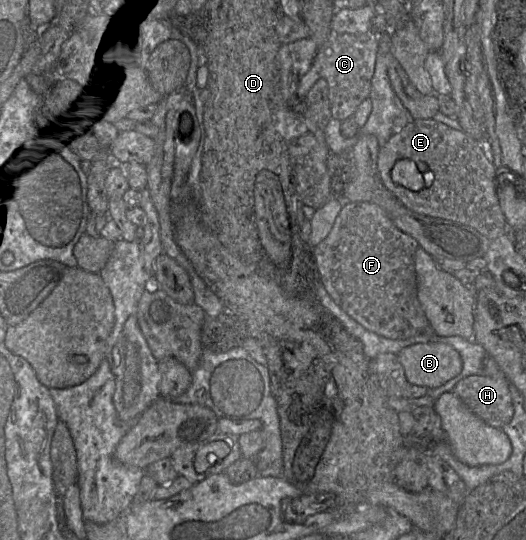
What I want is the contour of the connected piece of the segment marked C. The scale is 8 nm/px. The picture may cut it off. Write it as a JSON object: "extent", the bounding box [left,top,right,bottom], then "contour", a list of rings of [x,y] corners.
{"extent":[297,31,380,121],"contour":[[[371,31],[358,35],[332,33],[319,47],[310,69],[301,78],[297,94],[300,97],[307,97],[308,92],[319,79],[326,80],[332,117],[345,121],[354,115],[365,99],[370,97],[379,44],[380,37]]]}

